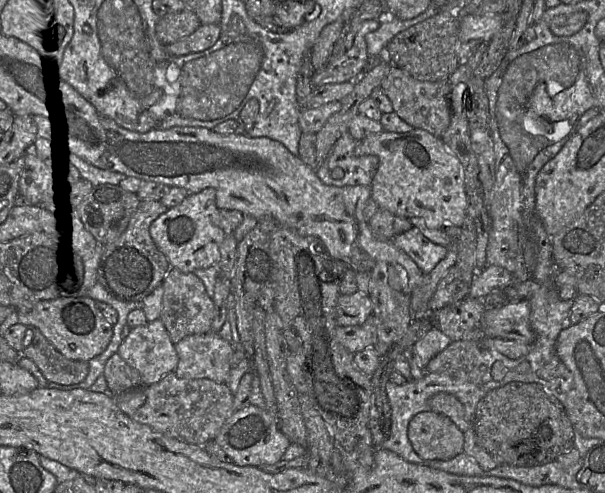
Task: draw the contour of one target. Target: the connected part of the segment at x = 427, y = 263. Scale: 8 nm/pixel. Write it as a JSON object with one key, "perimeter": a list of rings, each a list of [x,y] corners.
{"perimeter":[[[414,226],[402,234],[395,235],[393,243],[416,263],[424,275],[432,271],[448,250],[447,247],[431,242]]]}

